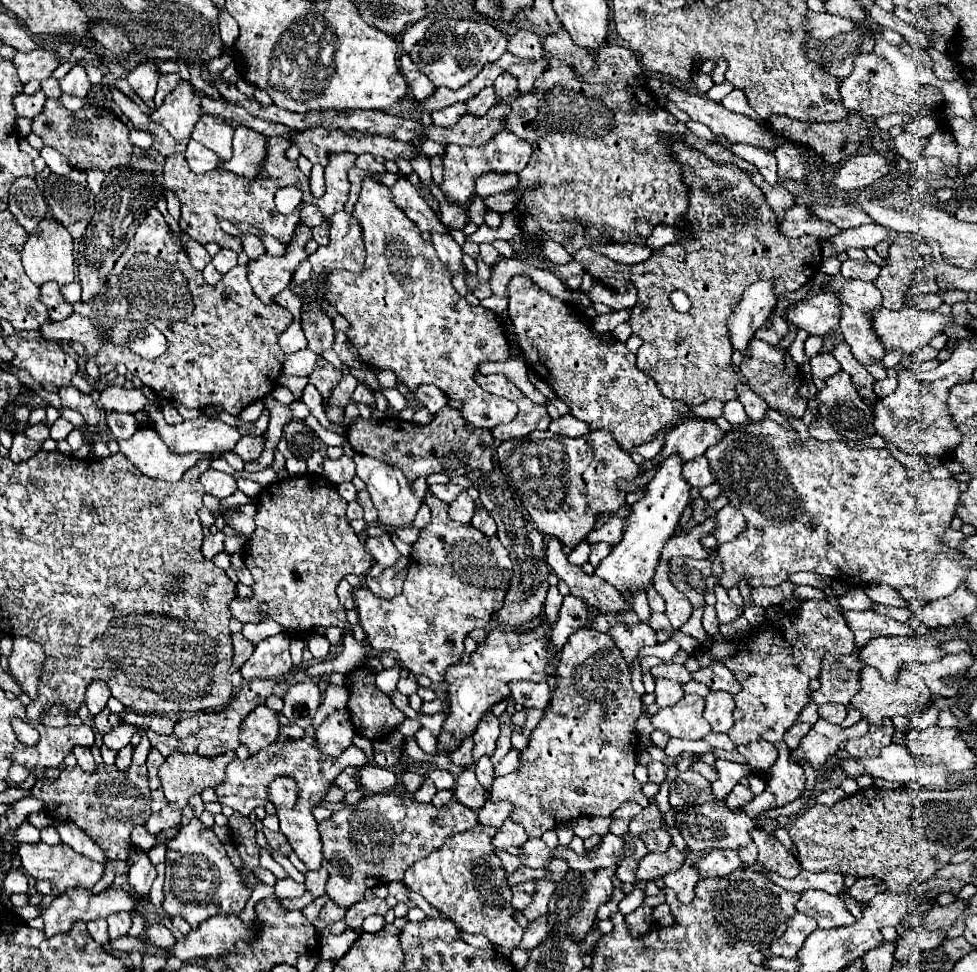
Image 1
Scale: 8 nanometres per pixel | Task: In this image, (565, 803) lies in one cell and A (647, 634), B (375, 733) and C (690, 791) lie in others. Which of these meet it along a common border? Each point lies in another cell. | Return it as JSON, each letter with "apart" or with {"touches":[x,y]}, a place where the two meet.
{"A":{"touches":[620,651]},"B":"apart","C":"apart"}

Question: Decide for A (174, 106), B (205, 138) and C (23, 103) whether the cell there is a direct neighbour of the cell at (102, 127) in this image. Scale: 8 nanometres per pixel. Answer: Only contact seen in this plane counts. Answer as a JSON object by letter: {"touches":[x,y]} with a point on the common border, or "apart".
{"A":"apart","B":"apart","C":{"touches":[41,110]}}

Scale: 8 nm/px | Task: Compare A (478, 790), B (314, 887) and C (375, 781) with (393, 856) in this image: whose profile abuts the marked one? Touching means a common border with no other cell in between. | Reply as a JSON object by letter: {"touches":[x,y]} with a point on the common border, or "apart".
{"A":{"touches":[464,805]},"B":{"touches":[326,879]},"C":{"touches":[377,792]}}

